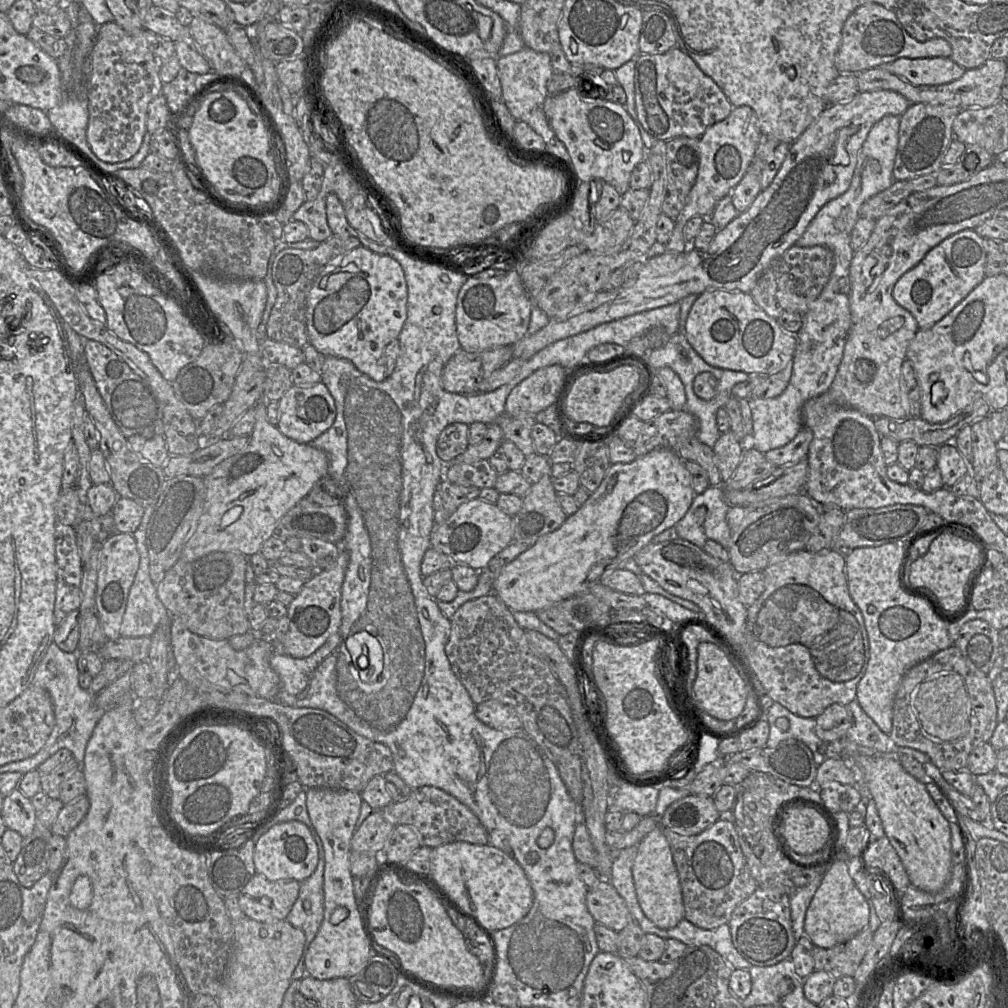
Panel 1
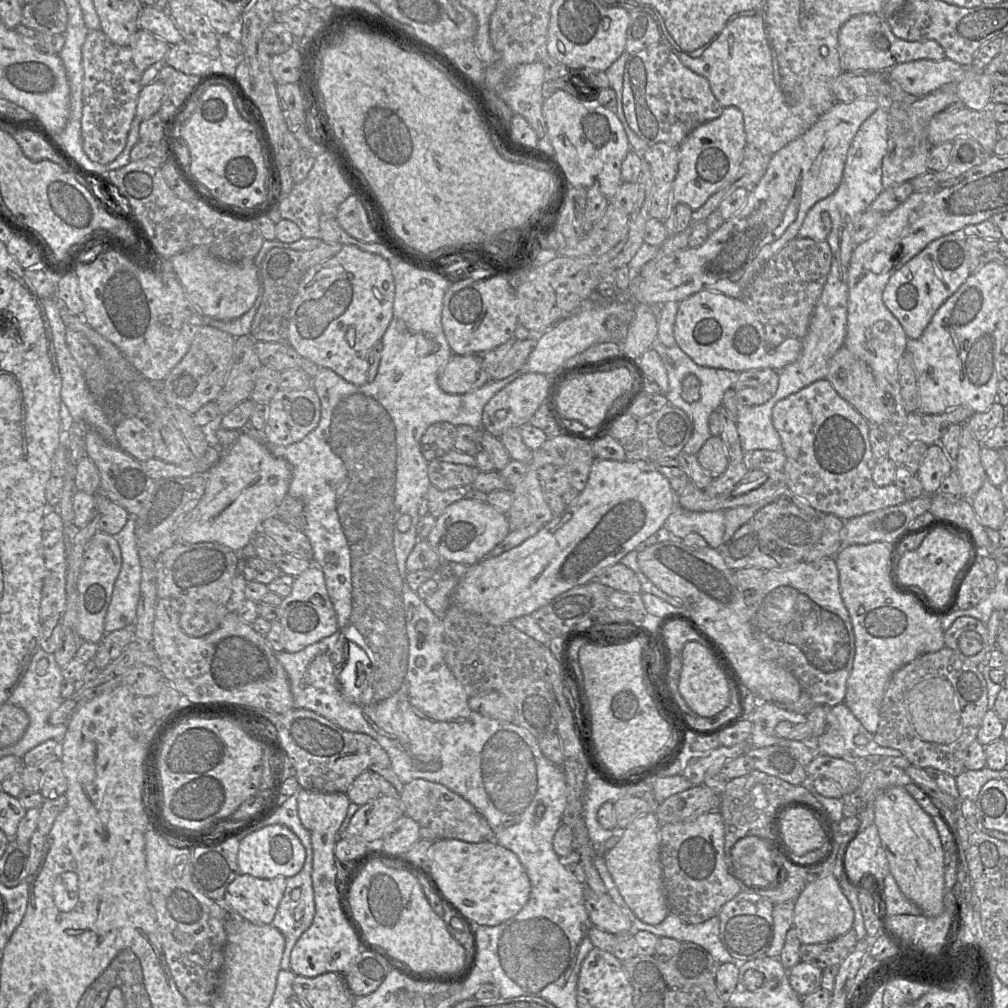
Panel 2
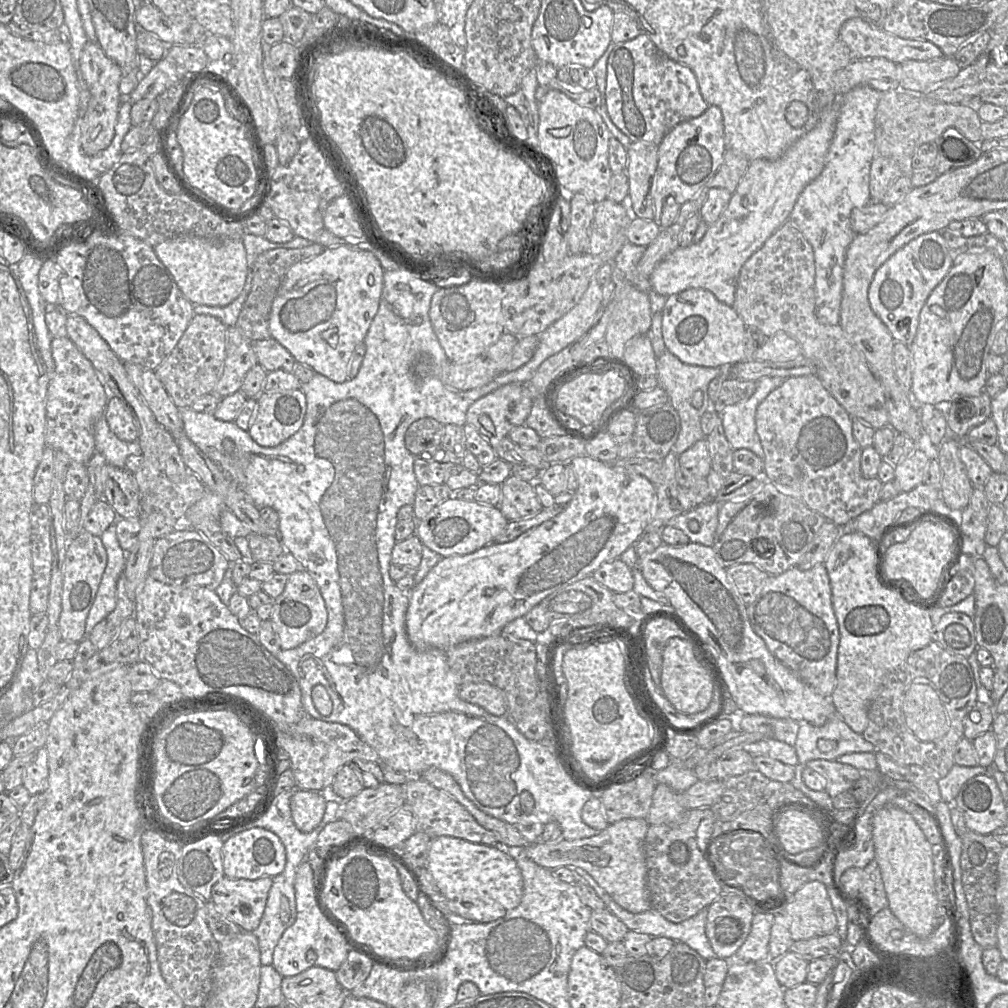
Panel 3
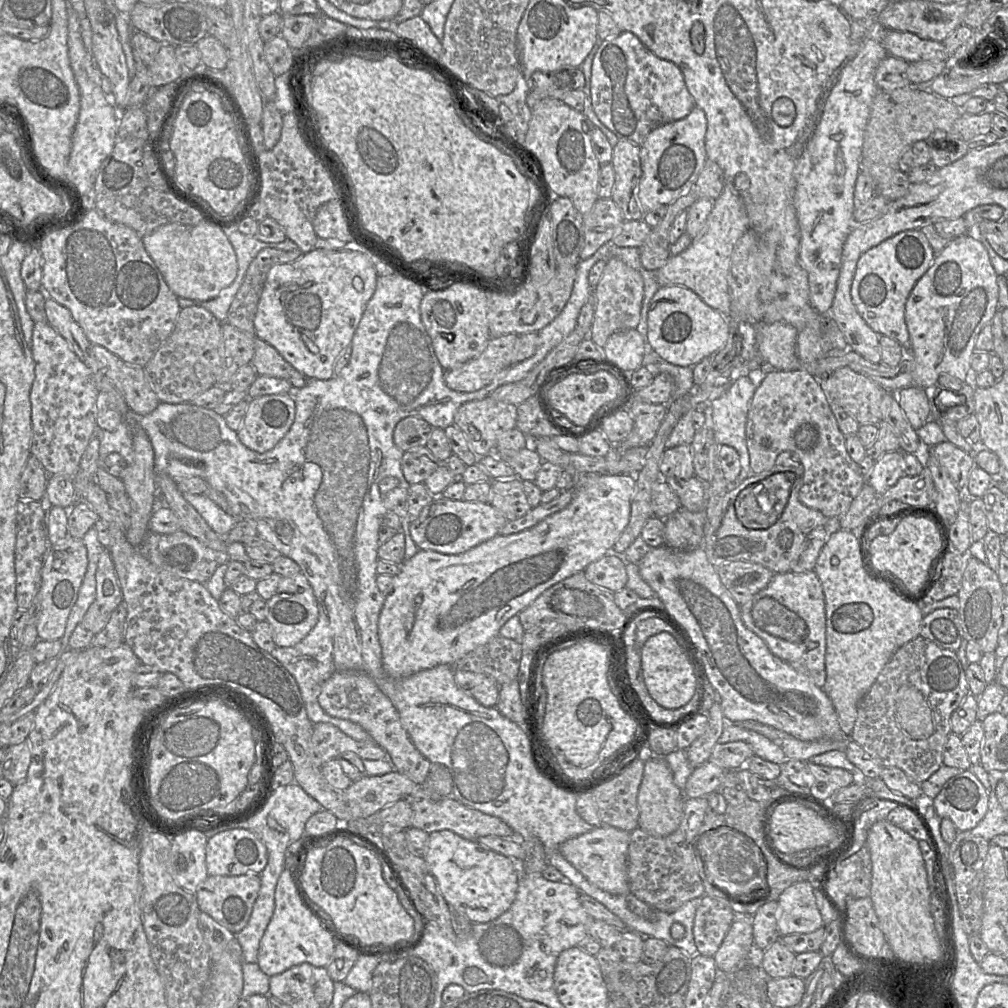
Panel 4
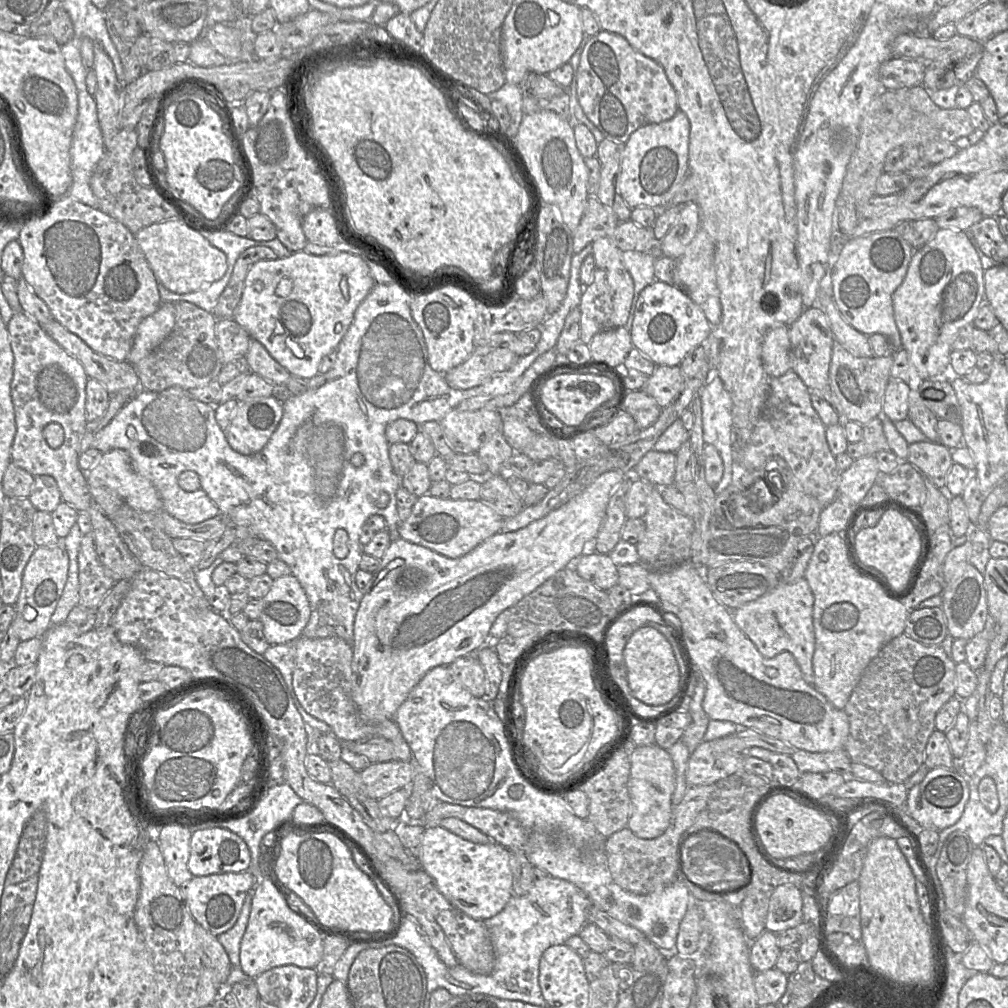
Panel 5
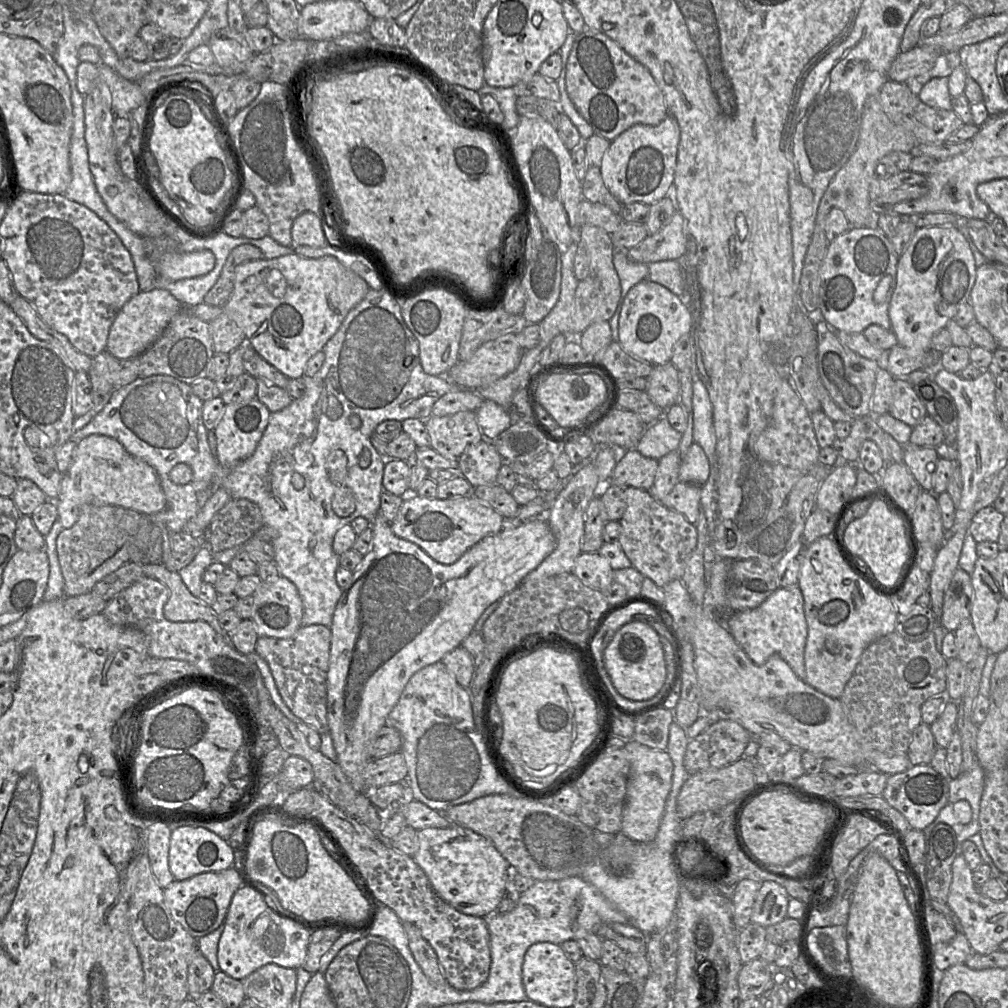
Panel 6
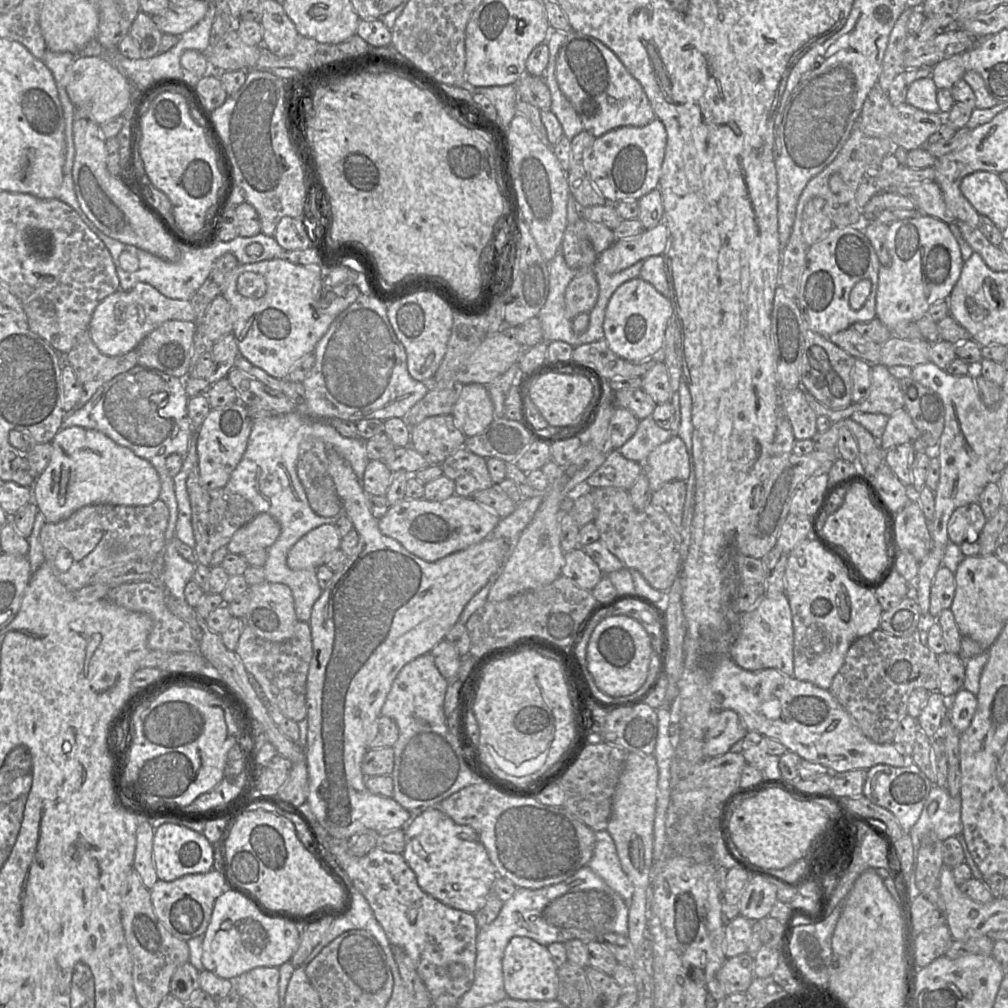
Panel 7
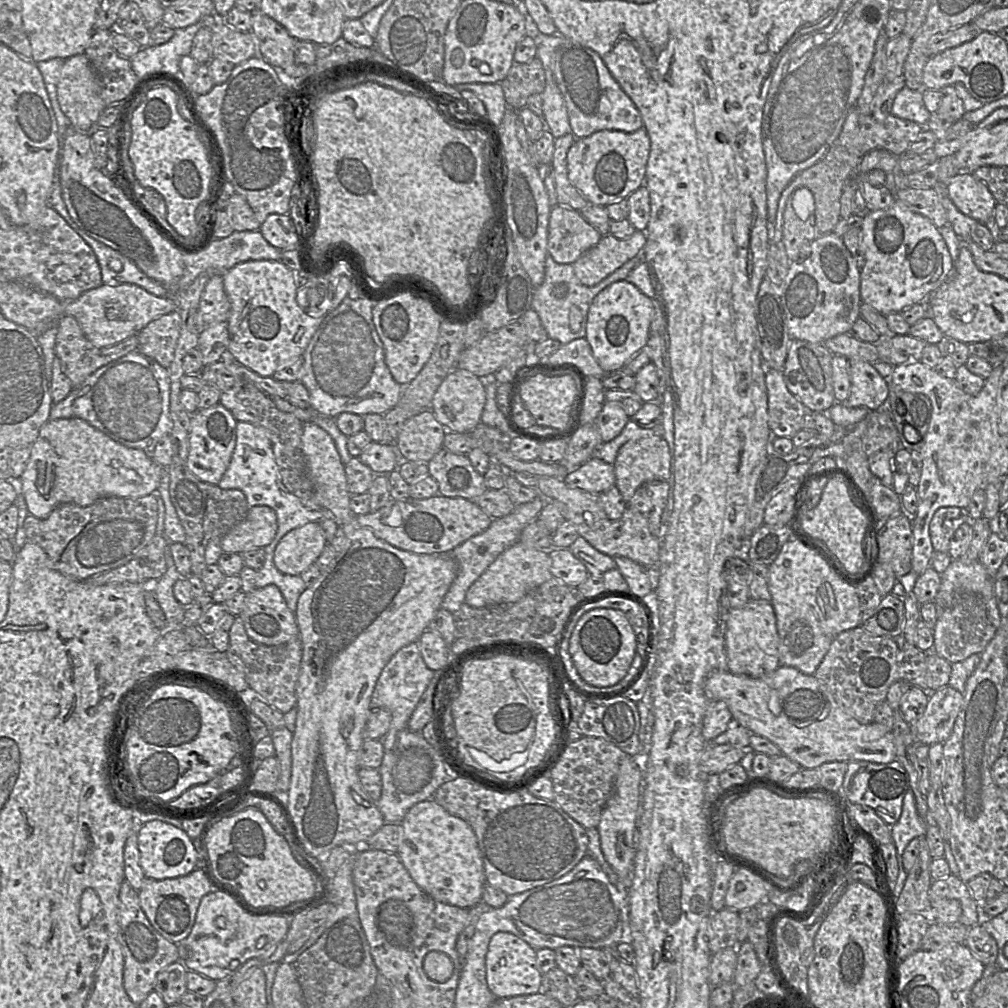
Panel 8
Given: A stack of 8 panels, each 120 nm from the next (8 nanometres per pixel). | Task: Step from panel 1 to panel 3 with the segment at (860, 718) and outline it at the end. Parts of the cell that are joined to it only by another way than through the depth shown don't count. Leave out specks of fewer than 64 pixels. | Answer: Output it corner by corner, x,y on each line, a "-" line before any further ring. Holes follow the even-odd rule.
837,714
821,726
798,721
800,728
794,748
799,764
810,760
837,760
850,753
876,753
874,745
855,733

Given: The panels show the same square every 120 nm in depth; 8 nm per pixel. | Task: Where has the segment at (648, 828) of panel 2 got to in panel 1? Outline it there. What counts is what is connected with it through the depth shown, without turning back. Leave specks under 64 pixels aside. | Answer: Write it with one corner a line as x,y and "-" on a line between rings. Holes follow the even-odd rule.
655,827
638,844
632,875
637,900
645,916
661,929
675,927
684,918
684,904
679,875
663,827

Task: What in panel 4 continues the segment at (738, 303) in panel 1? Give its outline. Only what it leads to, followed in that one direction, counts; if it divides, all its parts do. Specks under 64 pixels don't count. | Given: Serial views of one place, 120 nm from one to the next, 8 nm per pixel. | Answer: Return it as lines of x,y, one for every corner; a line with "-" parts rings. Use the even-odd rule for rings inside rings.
660,286
651,299
647,313
646,341
665,361
693,367
701,360
722,349
735,329
716,310
709,307
685,286
-
785,322
754,325
758,350
764,363
776,371
802,368
796,354
797,329

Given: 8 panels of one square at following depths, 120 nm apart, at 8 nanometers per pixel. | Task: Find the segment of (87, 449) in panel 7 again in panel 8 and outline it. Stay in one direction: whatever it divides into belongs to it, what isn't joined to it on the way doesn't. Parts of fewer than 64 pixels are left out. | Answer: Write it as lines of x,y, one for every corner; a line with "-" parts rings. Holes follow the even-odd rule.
81,418
49,419
40,429
30,447
27,466
19,478
18,489
26,510
44,519
61,504
89,506
106,497
140,498
154,493
165,469
155,463
143,450
129,448
116,442

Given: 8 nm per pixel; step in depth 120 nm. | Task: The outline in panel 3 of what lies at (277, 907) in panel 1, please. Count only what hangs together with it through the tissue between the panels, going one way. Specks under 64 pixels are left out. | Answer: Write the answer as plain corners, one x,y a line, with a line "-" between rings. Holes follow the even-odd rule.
224,876
212,887
210,901
242,931
253,932
260,924
272,884
273,877
248,880

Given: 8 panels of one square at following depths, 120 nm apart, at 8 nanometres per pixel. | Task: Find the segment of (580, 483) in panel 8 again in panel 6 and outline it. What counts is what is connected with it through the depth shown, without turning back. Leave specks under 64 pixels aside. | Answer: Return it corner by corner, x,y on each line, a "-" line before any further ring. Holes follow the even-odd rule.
636,449
627,450
620,454
608,485
648,491
654,482
657,467
658,460
645,457

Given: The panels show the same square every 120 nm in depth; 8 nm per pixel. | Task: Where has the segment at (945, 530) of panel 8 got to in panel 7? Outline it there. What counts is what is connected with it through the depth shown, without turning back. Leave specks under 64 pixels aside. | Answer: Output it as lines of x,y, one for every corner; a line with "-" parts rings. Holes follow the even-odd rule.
978,502
956,508
947,525
949,541
957,545
966,541
967,535
979,535
987,521

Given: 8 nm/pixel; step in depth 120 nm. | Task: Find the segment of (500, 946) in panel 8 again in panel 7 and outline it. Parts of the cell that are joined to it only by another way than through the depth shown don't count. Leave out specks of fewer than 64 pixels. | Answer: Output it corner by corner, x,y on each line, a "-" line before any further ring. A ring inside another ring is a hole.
514,937
507,944
502,959
504,988
508,998
525,1001
556,1000
558,993
558,967
547,946
527,937

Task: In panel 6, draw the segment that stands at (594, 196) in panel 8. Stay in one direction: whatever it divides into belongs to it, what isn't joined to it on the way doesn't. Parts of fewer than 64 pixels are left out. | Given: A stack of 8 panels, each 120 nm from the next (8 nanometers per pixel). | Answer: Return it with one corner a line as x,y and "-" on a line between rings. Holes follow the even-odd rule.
668,115
656,126
633,125
611,141
602,158
601,176
613,197
622,205
642,203
650,206
672,196
679,140
678,123

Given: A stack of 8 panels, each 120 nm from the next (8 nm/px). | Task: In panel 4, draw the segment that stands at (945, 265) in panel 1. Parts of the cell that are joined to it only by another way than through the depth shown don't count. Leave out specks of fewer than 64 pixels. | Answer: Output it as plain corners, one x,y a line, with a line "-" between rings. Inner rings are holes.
920,230
900,232
861,255
857,262
851,285
851,298
858,313
879,336
887,336
898,342
906,351
911,348
909,331
905,321
905,304
918,280
931,267
936,253

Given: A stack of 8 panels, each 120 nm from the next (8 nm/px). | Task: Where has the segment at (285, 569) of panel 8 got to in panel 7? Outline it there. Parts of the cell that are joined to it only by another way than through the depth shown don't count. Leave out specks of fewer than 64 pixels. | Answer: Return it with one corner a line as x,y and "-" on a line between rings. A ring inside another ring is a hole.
324,524
309,531
290,549
288,567
292,570
316,569
340,548
341,539
335,525

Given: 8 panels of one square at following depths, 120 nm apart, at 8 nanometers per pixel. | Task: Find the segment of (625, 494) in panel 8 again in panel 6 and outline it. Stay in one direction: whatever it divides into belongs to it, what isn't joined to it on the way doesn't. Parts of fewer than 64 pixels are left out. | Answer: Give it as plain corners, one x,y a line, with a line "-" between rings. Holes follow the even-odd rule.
693,443
681,459
679,481
701,487
707,482
709,476
709,459
704,450

